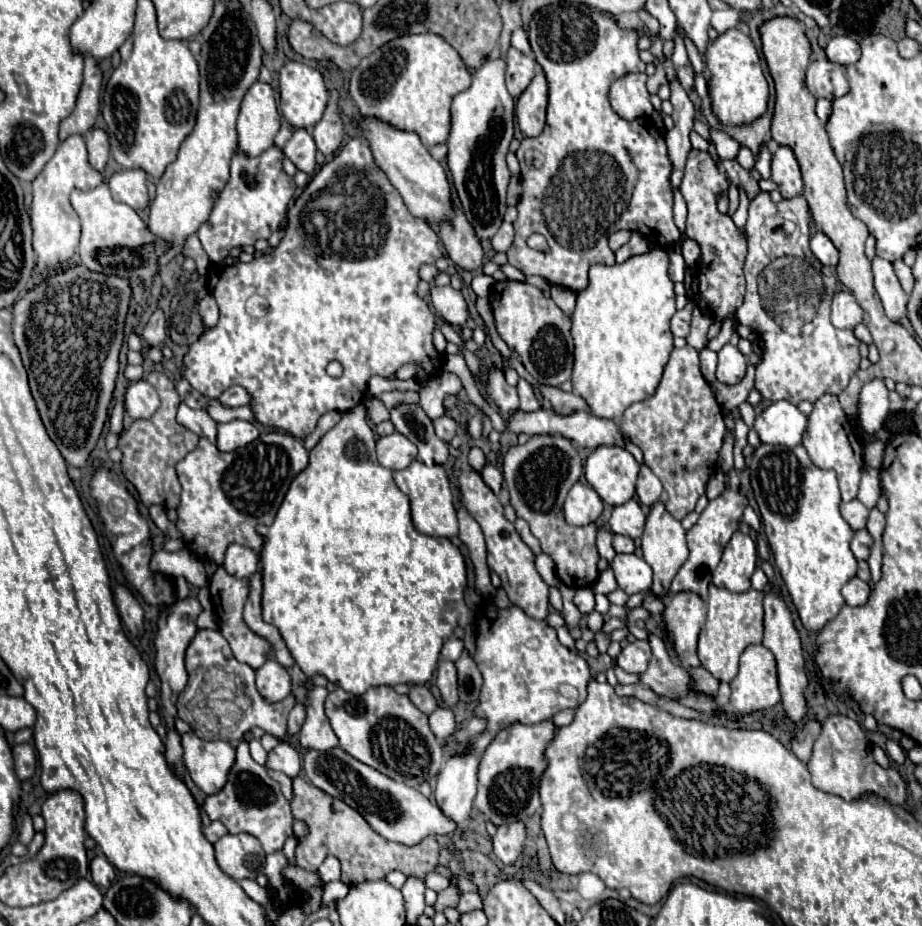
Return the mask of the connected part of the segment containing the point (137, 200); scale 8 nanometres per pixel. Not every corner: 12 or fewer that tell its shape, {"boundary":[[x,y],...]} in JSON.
{"boundary":[[118,172],[108,180],[114,200],[146,208],[146,172]]}

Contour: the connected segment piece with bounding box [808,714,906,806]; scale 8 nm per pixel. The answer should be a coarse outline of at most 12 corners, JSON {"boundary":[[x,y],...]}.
{"boundary":[[828,716],[808,770],[844,800],[870,792],[894,806],[906,782],[884,770],[858,722]]}

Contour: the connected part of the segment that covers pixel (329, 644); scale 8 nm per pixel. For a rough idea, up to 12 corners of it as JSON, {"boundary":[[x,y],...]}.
{"boundary":[[366,408],[266,536],[264,620],[346,692],[426,684],[466,564]]}

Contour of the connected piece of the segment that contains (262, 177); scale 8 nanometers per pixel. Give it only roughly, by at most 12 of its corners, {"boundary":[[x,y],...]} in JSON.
{"boundary":[[278,146],[234,154],[196,232],[210,262],[268,240],[296,190]]}

